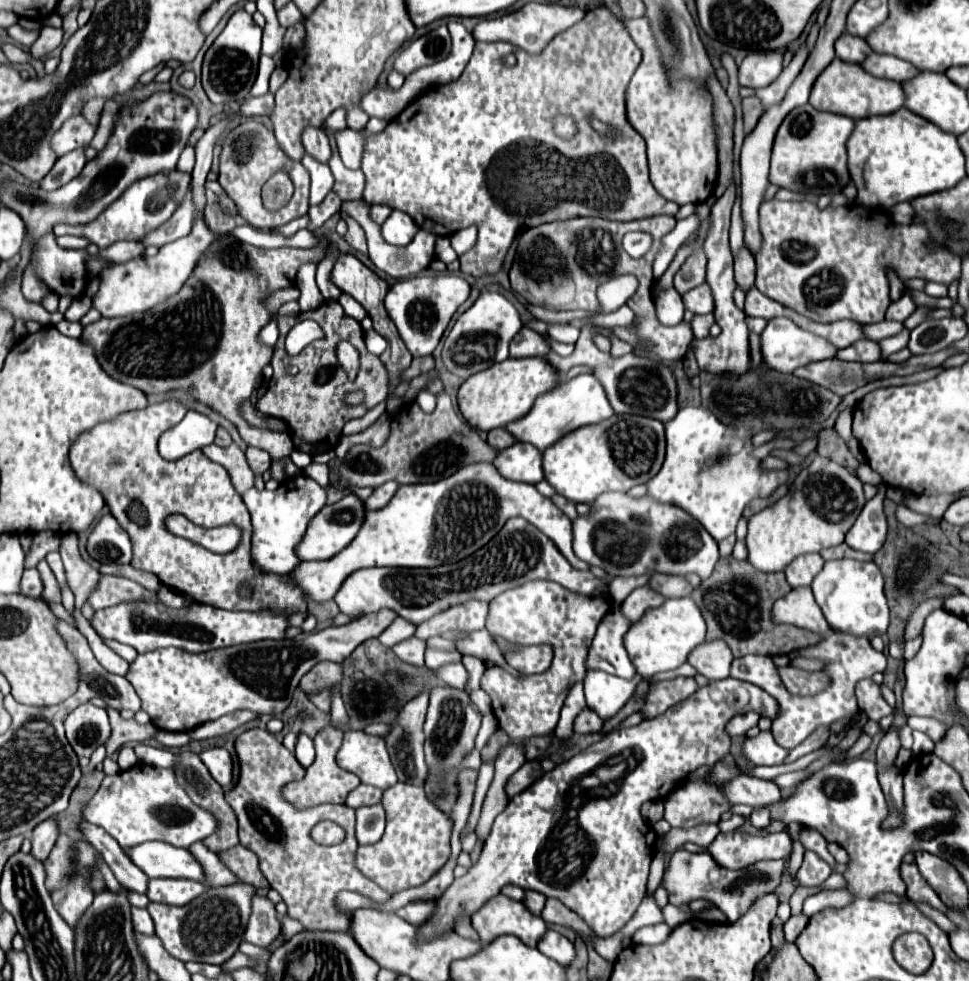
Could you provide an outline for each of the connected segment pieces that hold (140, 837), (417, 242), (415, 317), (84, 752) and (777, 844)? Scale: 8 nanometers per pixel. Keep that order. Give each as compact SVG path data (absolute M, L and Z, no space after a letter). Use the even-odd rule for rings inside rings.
M139 763L127 771L121 771L119 775L105 777L99 791L87 803L83 817L85 817L85 821L89 821L93 825L103 827L123 849L135 847L145 841L165 841L175 847L189 847L195 841L203 841L217 829L217 819L213 819L213 815L209 815L195 803L191 803L189 795L185 795L185 791L177 785L171 769L157 769L157 767L151 767L145 763Z
M363 199L343 201L342 211L353 215L353 219L363 227L365 235L367 235L367 245L369 245L369 259L387 275L395 277L395 279L405 279L405 277L413 277L421 271L425 271L435 255L435 235L429 231L417 231L417 235L413 237L413 241L409 245L391 245L381 237L381 227L379 223L375 223L369 216L370 205Z
M433 275L433 277L413 277L405 281L397 281L387 297L385 309L393 319L399 337L407 345L413 357L431 355L433 349L439 345L443 331L447 329L453 313L457 307L469 297L469 283L458 275Z
M83 703L65 719L65 731L73 751L79 757L91 757L91 753L103 745L111 733L107 711Z
M745 821L737 831L721 833L707 851L721 867L737 871L757 861L785 859L791 855L791 839L787 831L765 833Z

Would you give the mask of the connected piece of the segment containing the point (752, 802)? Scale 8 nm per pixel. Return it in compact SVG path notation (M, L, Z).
M739 775L727 787L727 799L732 804L745 804L753 808L767 807L781 799L779 787L773 781L763 781L747 775Z

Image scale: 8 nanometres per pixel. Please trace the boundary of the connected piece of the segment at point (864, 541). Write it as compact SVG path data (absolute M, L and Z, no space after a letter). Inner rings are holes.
M879 485L879 493L865 503L861 515L857 517L855 525L849 529L845 543L851 549L865 551L865 553L877 553L887 537L887 517L883 513L883 497L885 497L885 485Z

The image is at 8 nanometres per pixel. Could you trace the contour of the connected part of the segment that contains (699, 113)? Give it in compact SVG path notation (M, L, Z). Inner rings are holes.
M645 17L627 19L625 29L643 53L641 65L625 91L625 113L627 121L647 143L651 183L665 199L675 201L677 205L701 203L713 195L717 183L713 99L705 91L695 89L689 79L681 79L675 91L669 89L669 77L665 75L665 67Z

